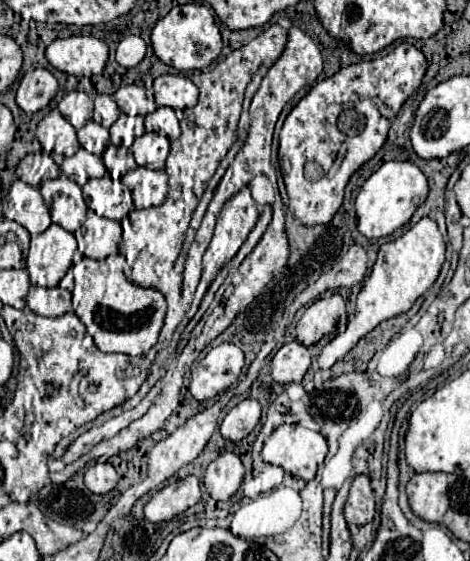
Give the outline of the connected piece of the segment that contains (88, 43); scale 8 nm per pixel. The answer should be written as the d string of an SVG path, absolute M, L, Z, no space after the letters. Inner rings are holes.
M85 35L55 39L47 47L47 61L69 75L91 77L105 69L109 47L105 41Z

